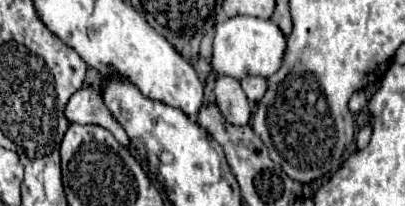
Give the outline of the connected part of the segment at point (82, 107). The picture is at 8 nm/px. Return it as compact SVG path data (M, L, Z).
M87 85L75 91L67 103L67 119L69 123L93 123L109 129L115 139L121 145L129 145L129 137L123 131L123 127L115 121L111 111L105 107L103 97L101 97L101 87L99 85Z

